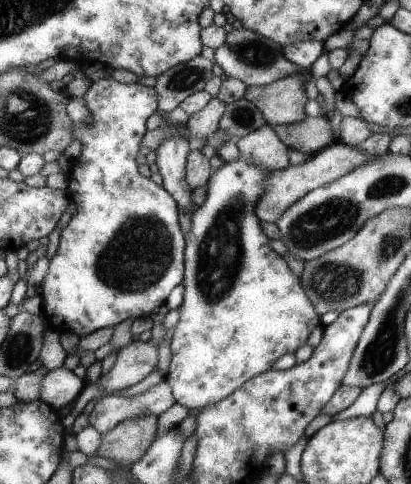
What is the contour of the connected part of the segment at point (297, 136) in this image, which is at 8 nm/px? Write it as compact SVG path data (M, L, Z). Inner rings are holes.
M307 116L293 124L276 124L273 130L282 143L309 155L338 140L330 121L322 116Z

